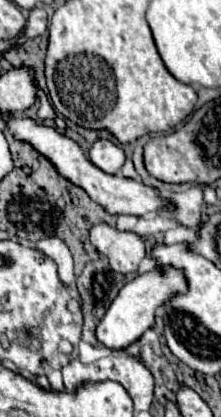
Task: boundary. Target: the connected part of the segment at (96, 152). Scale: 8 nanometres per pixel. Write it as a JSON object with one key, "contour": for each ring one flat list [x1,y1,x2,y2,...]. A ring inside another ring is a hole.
{"contour":[[110,139,94,141,92,147,88,149,88,157,96,167,100,167,110,175,116,175,124,165,124,151,118,145,114,145]]}

